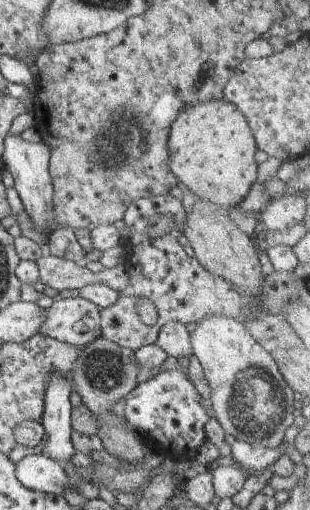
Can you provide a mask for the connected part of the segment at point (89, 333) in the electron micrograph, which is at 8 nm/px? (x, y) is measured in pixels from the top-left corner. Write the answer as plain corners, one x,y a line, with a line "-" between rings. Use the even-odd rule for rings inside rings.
81,298
55,300
45,311
38,334
52,337
73,347
84,348
101,338
99,308

